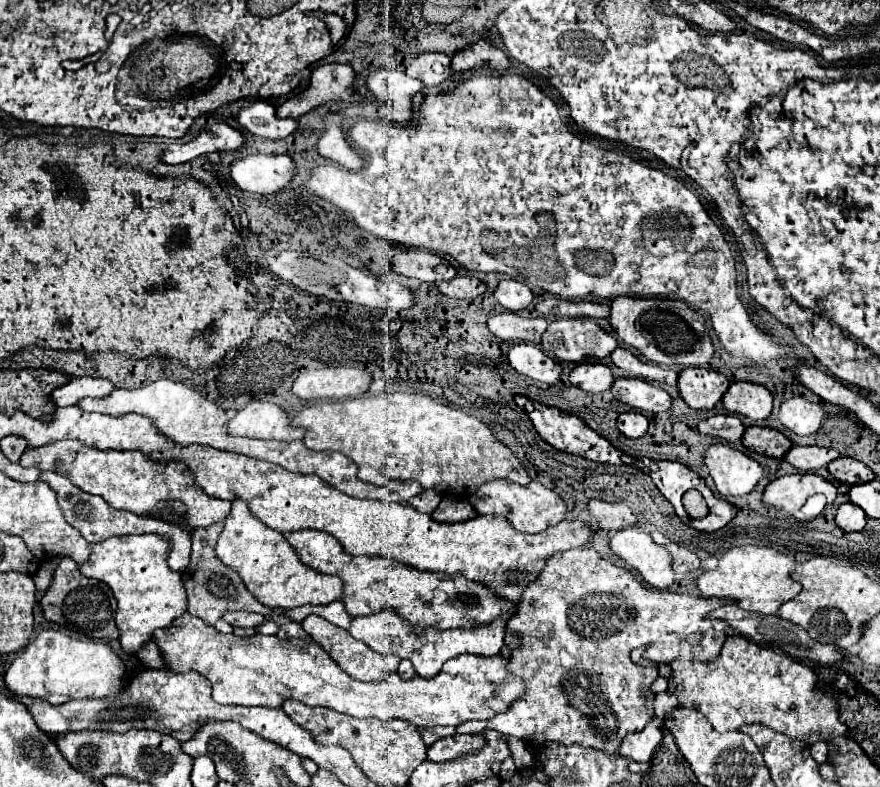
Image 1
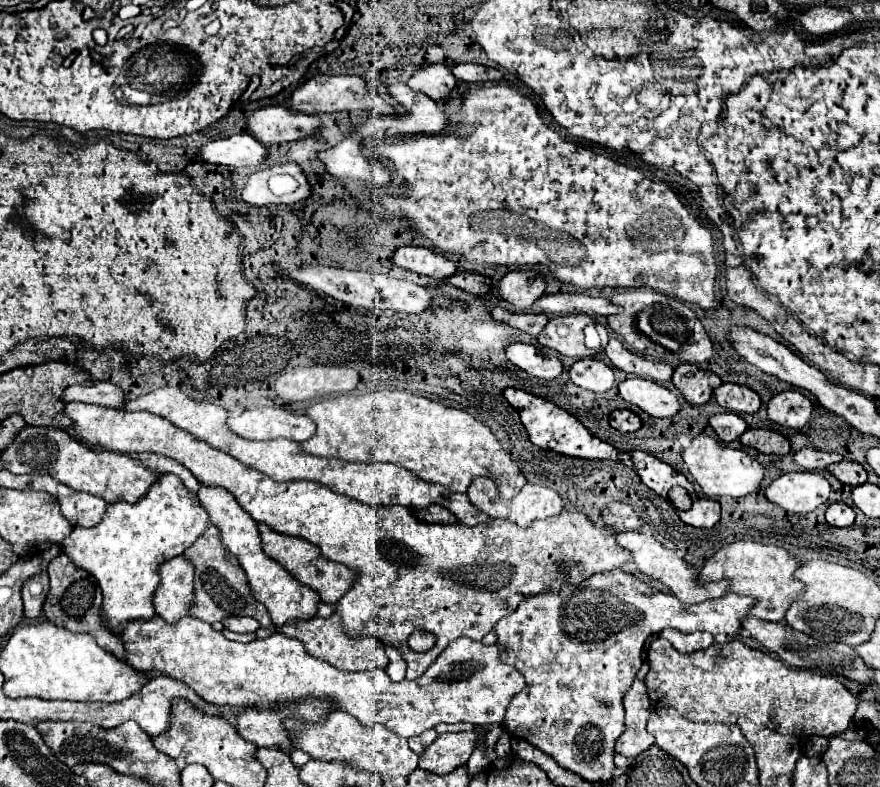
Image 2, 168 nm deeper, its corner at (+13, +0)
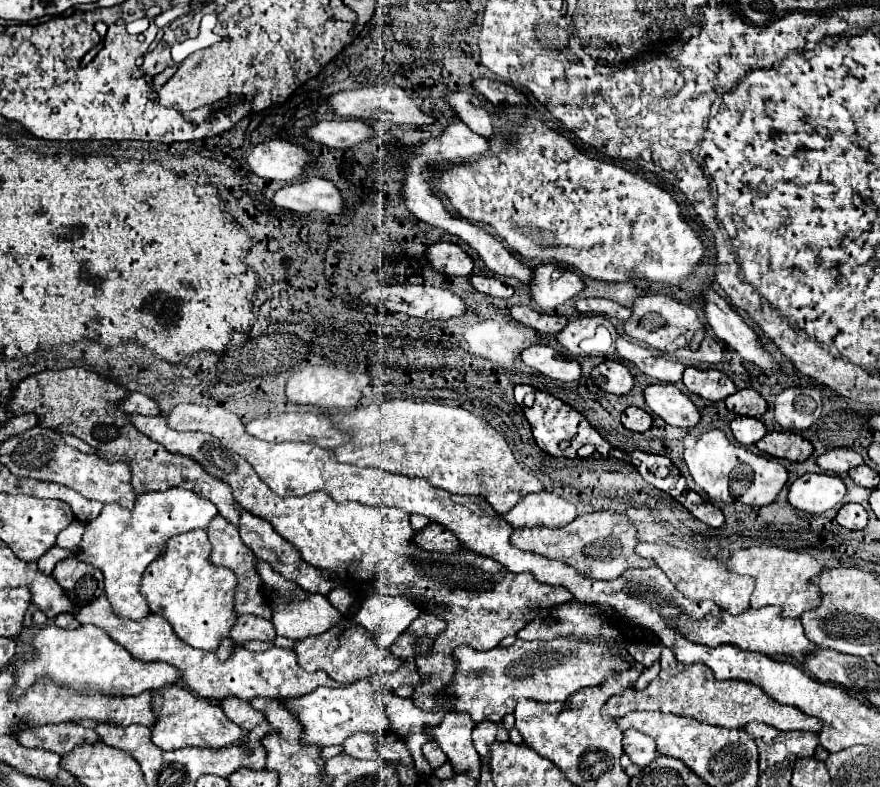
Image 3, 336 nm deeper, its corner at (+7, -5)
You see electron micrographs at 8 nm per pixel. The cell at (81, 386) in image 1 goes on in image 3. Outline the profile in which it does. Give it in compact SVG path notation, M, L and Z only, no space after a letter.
M130 393L130 397L126 401L120 403L120 409L126 411L128 415L132 413L142 413L142 415L160 415L160 409L158 409L158 403L144 395L144 393Z

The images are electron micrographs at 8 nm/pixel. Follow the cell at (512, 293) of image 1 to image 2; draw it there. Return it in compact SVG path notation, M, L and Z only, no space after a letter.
M508 272L498 282L500 298L508 304L516 306L518 310L530 308L542 294L544 294L544 280L532 272Z

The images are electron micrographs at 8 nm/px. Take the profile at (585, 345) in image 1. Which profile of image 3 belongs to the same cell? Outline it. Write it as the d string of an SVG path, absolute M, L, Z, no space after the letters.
M584 315L584 317L578 317L578 319L570 321L556 337L570 353L580 355L580 341L586 339L586 337L592 337L598 325L604 325L612 333L616 333L612 323L606 317L602 317L602 315Z

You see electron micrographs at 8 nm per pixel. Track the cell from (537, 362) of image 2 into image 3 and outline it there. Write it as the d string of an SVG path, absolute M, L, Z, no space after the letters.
M538 343L528 347L526 351L522 351L520 359L530 365L532 369L544 373L550 379L560 379L560 381L576 381L582 375L580 363L576 359L564 357L562 353L558 353L556 349L552 349L550 345Z

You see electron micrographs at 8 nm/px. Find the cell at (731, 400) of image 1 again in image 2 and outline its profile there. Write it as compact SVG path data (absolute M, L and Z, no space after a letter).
M722 384L714 390L716 402L734 414L756 414L760 408L760 396L748 386L740 384Z

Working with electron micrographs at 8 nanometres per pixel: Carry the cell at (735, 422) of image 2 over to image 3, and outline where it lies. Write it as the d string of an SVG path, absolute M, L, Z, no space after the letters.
M736 417L730 423L730 429L734 431L734 437L742 445L754 445L768 433L766 425L760 419L754 419L754 417Z

